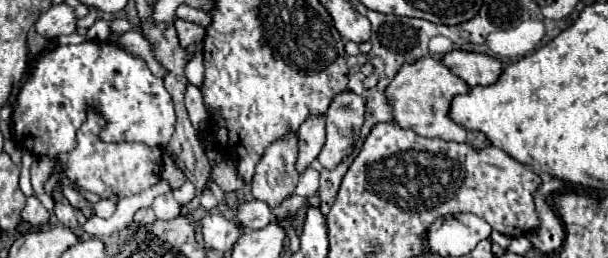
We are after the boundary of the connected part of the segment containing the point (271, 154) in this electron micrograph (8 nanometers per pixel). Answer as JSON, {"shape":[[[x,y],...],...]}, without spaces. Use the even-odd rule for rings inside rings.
{"shape":[[[289,134],[283,140],[271,144],[253,176],[253,196],[265,202],[269,208],[277,208],[287,196],[293,194],[299,174],[295,170],[297,160],[297,134]]]}

